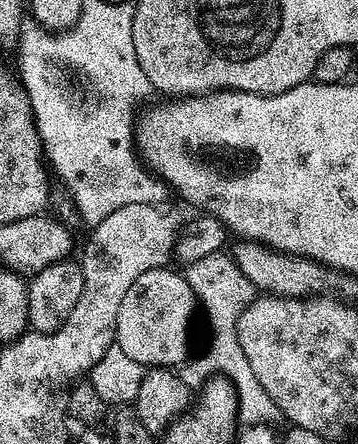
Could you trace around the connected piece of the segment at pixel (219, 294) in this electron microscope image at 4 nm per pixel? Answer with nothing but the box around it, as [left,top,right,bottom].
[179,250,279,427]

